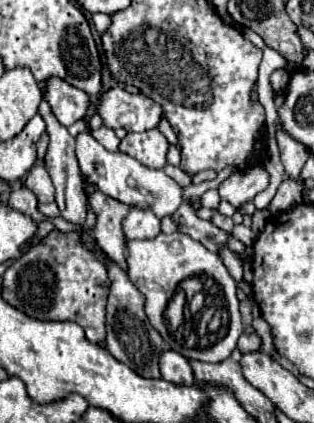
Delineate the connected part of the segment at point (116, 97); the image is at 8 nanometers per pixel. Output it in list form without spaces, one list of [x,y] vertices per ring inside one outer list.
[[[114,86],[108,92],[104,92],[96,102],[96,112],[102,116],[104,126],[112,130],[118,130],[120,126],[126,132],[144,132],[144,130],[156,128],[162,118],[162,108],[154,100],[148,100],[148,96],[142,96],[142,94],[130,94],[122,86]]]

